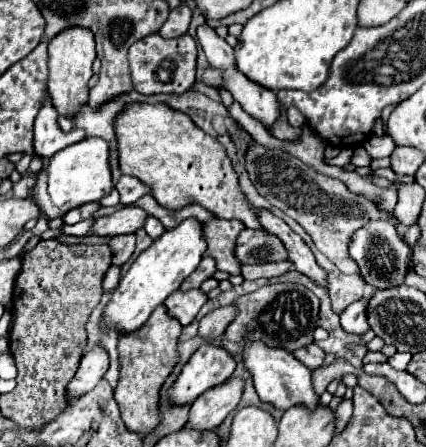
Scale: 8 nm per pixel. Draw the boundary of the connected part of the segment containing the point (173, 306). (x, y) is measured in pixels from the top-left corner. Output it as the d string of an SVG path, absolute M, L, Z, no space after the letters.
M193 289L187 293L183 293L183 291L171 293L163 305L165 305L167 313L185 327L195 319L197 311L203 307L205 301L207 301L207 295L201 293L199 289Z

